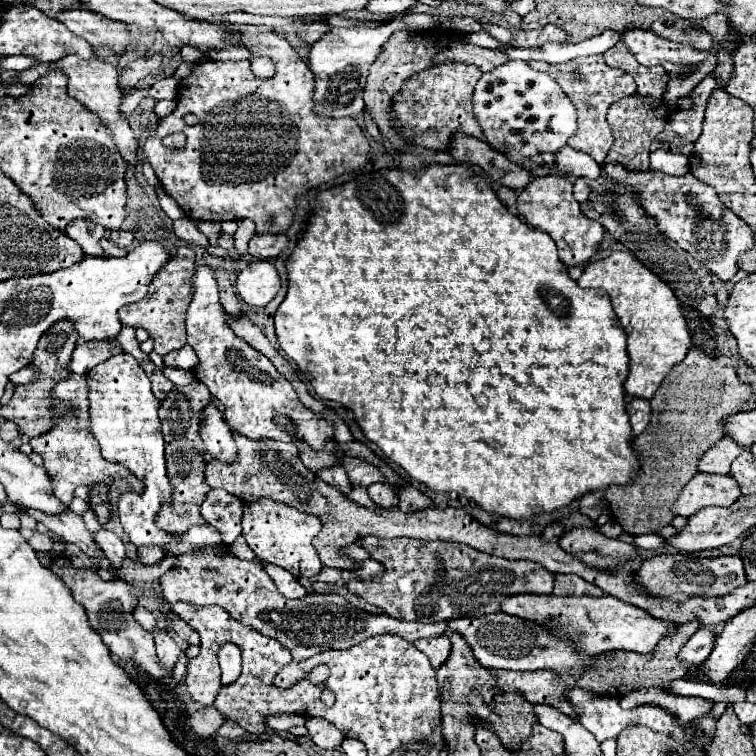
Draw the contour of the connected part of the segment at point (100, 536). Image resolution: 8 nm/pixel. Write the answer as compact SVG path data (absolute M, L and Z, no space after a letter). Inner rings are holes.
M98 530L94 535L94 539L99 547L105 552L106 556L110 558L110 562L114 566L120 566L122 564L122 556L124 556L124 542L114 534L114 532L108 532L108 530Z

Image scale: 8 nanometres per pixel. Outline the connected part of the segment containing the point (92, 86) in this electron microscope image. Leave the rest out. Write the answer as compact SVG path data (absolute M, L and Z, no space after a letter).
M66 56L62 60L56 60L54 66L70 78L70 82L68 82L70 96L80 100L90 112L94 112L102 120L104 128L108 130L114 144L118 146L120 156L126 160L128 168L136 168L138 166L138 140L134 138L134 132L132 132L128 120L120 112L124 92L118 88L118 70L116 70L116 66L106 62L106 60L100 60L96 56L90 58L90 60L82 60L80 56Z

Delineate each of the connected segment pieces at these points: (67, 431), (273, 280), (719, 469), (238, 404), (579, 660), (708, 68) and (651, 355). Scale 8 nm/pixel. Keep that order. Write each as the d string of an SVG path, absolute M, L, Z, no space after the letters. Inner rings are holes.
M70 374L68 378L60 380L50 394L52 406L68 404L68 412L54 416L54 428L48 434L42 434L38 438L30 440L30 446L34 452L38 452L44 458L44 468L54 476L54 494L62 500L62 504L70 504L74 490L80 484L106 484L114 486L118 492L142 492L144 484L136 476L130 476L122 468L122 464L108 462L98 446L98 440L90 432L90 416L88 416L88 386L86 376Z
M270 260L248 264L236 280L240 298L250 306L266 306L280 290L280 274Z
M724 436L714 448L710 448L698 462L700 472L710 472L710 474L728 474L730 464L738 458L738 452L744 452L730 440L730 436Z
M198 264L192 276L192 302L186 312L188 340L194 340L194 350L200 360L200 364L194 368L196 378L204 382L210 394L214 394L226 406L224 420L228 428L250 440L270 438L292 442L290 434L284 428L274 426L272 422L274 414L286 414L294 420L298 430L304 432L304 436L298 438L304 438L312 448L322 448L322 444L332 438L330 422L304 408L290 382L284 380L284 376L274 368L274 364L266 356L262 356L248 342L238 338L226 320L228 316L220 304L214 268Z
M494 612L480 618L458 618L446 622L446 636L452 632L458 632L464 636L464 640L470 644L474 656L478 662L488 670L556 670L560 680L568 686L572 686L578 676L582 676L582 670L592 664L592 656L584 656L574 652L574 644L560 642L552 638L542 626L536 626L528 620Z
M628 30L628 32L624 32L620 36L620 42L630 48L630 52L634 54L634 58L640 64L644 64L644 66L660 64L672 76L672 82L668 84L668 88L664 92L664 100L668 100L670 106L676 106L676 100L682 98L682 96L686 96L688 92L692 92L692 88L698 86L714 70L714 66L716 66L714 52L698 52L692 46L670 42L670 40L662 38L662 36L656 36L650 30ZM678 74L688 74L688 76L678 76Z
M622 250L612 252L604 260L586 264L578 286L602 288L608 292L614 312L628 334L630 374L626 378L624 390L632 396L652 398L672 366L684 360L686 352L692 346L692 336L682 314L682 306L672 288L666 286L666 282L662 282L654 272L650 272L636 256Z

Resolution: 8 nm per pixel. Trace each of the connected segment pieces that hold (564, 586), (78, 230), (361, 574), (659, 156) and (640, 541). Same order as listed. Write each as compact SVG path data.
M554 574L554 596L602 596L604 592L576 574Z
M76 220L66 228L66 234L82 246L86 256L108 256L100 246L100 238L104 236L104 228L92 224L88 220Z
M364 560L362 562L362 566L358 566L356 570L354 570L354 574L360 578L360 580L364 580L364 578L370 578L370 576L382 576L382 572L384 572L384 568L382 568L382 564L378 564L376 560Z
M656 150L650 154L650 170L658 170L672 176L684 176L690 172L690 164L686 156L676 156L666 150Z
M642 534L642 536L636 536L634 544L638 544L638 548L646 548L646 550L658 550L666 544L666 540L658 534Z

